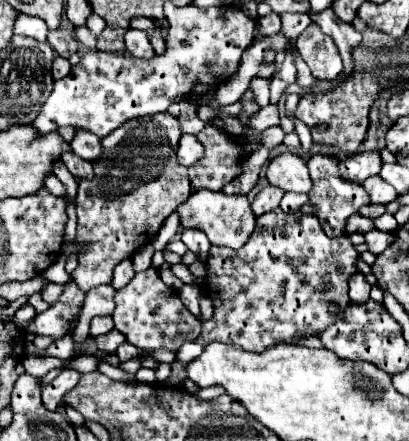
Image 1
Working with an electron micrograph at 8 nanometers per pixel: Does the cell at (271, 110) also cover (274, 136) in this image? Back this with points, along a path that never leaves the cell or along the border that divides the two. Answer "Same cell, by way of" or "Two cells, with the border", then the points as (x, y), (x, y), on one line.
Two cells, with the border (262, 133), (264, 132), (264, 130), (268, 130), (268, 128), (271, 128), (272, 126), (279, 125)

